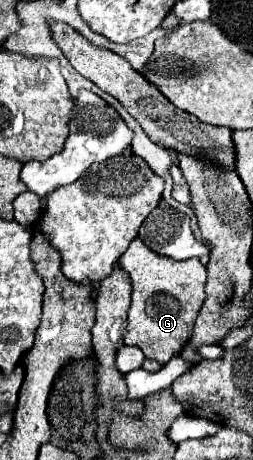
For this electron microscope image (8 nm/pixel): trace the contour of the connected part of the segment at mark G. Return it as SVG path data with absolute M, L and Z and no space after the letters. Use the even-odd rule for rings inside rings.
M141 239L131 241L129 249L121 257L121 267L125 267L133 281L131 309L123 341L125 345L139 347L145 357L157 359L161 365L165 365L191 339L195 319L205 301L205 267L197 257L185 261L161 257L141 243Z

